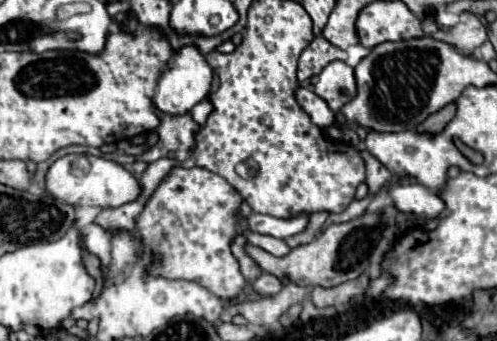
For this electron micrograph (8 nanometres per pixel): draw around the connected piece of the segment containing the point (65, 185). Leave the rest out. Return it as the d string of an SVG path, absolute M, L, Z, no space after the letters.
M68 154L58 158L46 174L46 190L54 198L70 206L98 206L98 208L118 208L122 204L134 202L138 198L138 178L124 166L98 158L92 154Z

